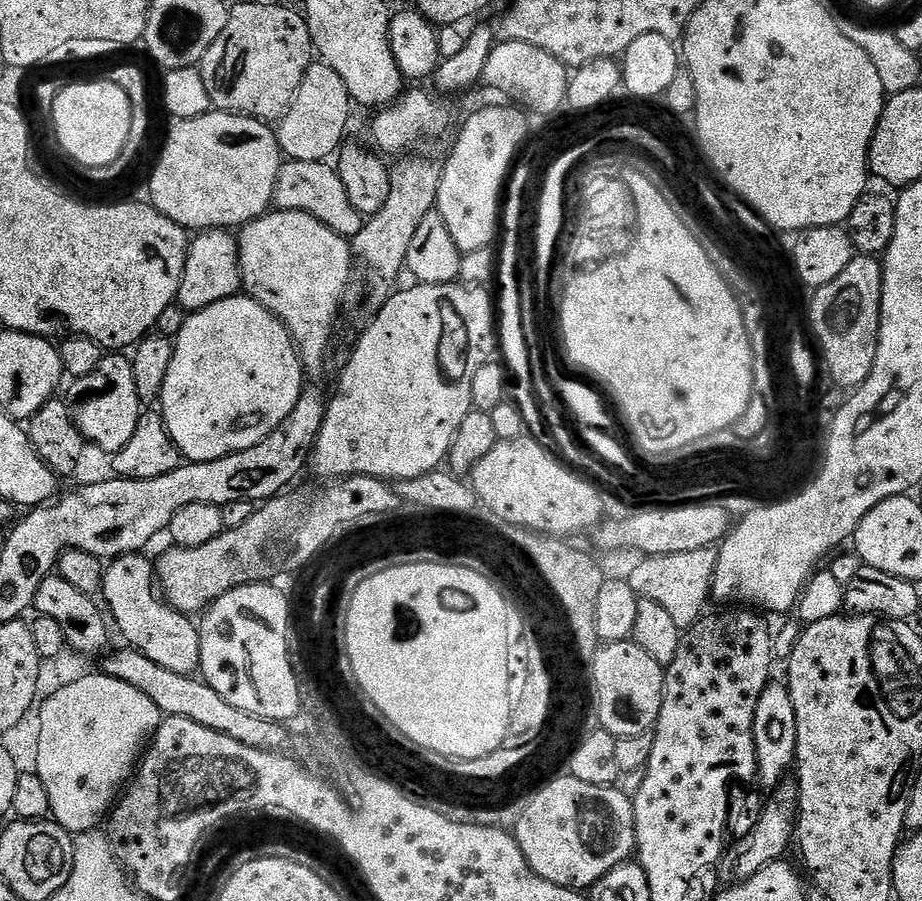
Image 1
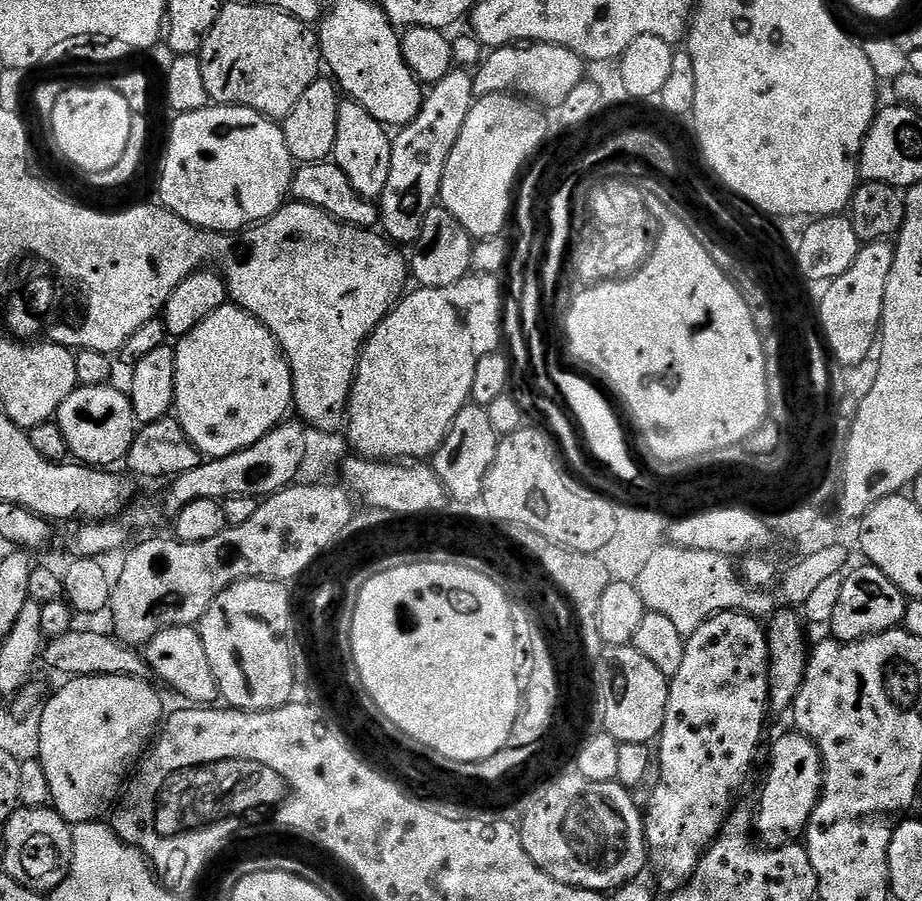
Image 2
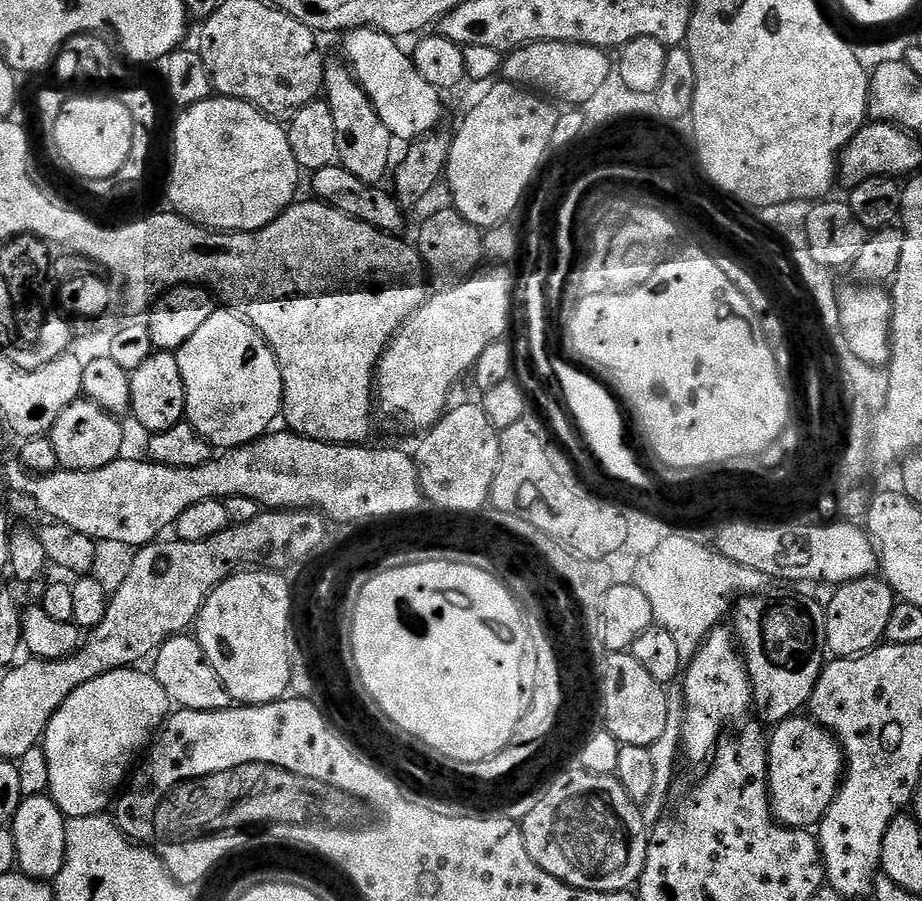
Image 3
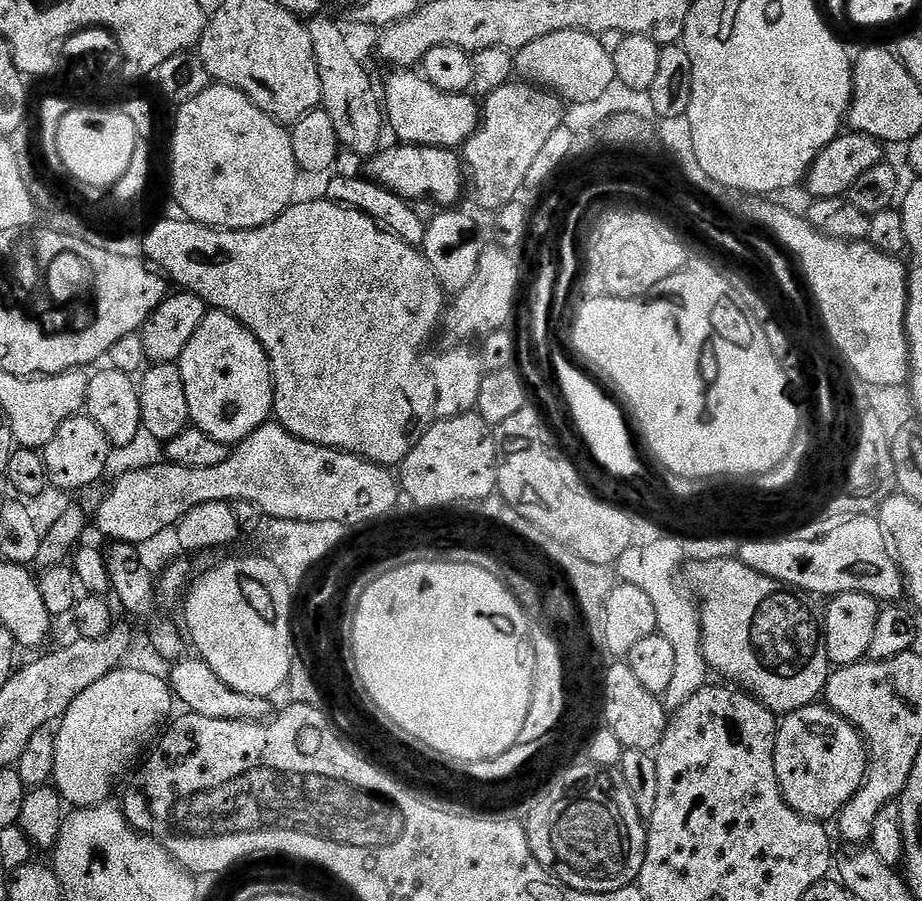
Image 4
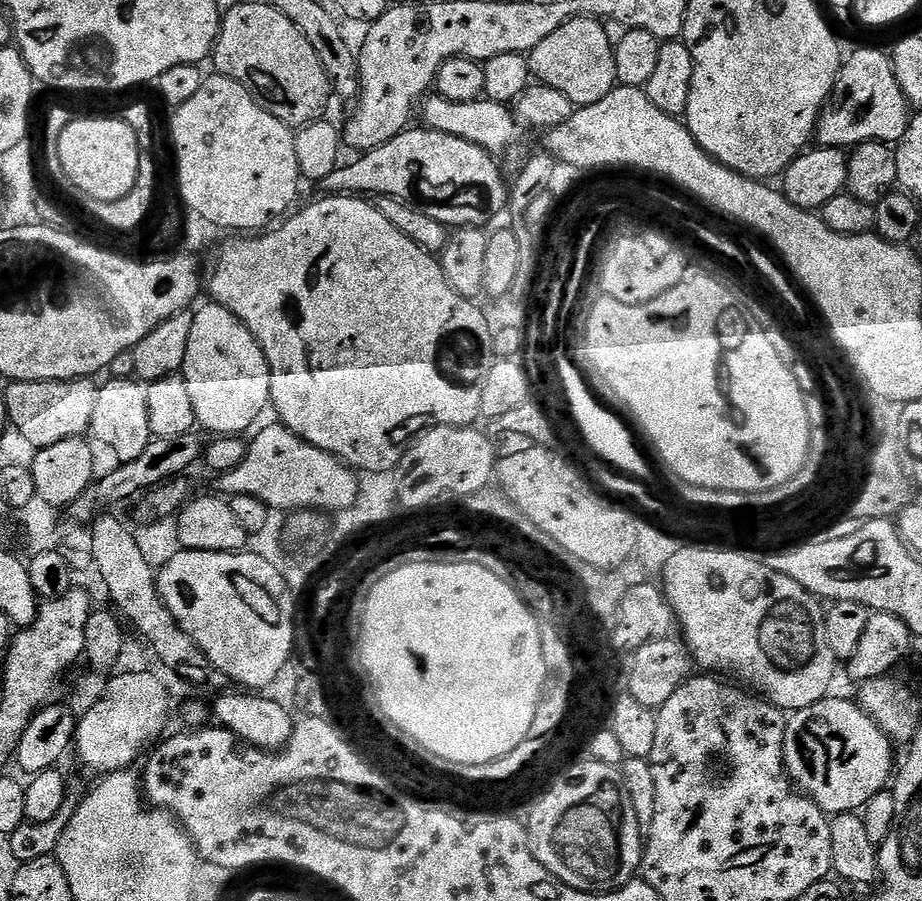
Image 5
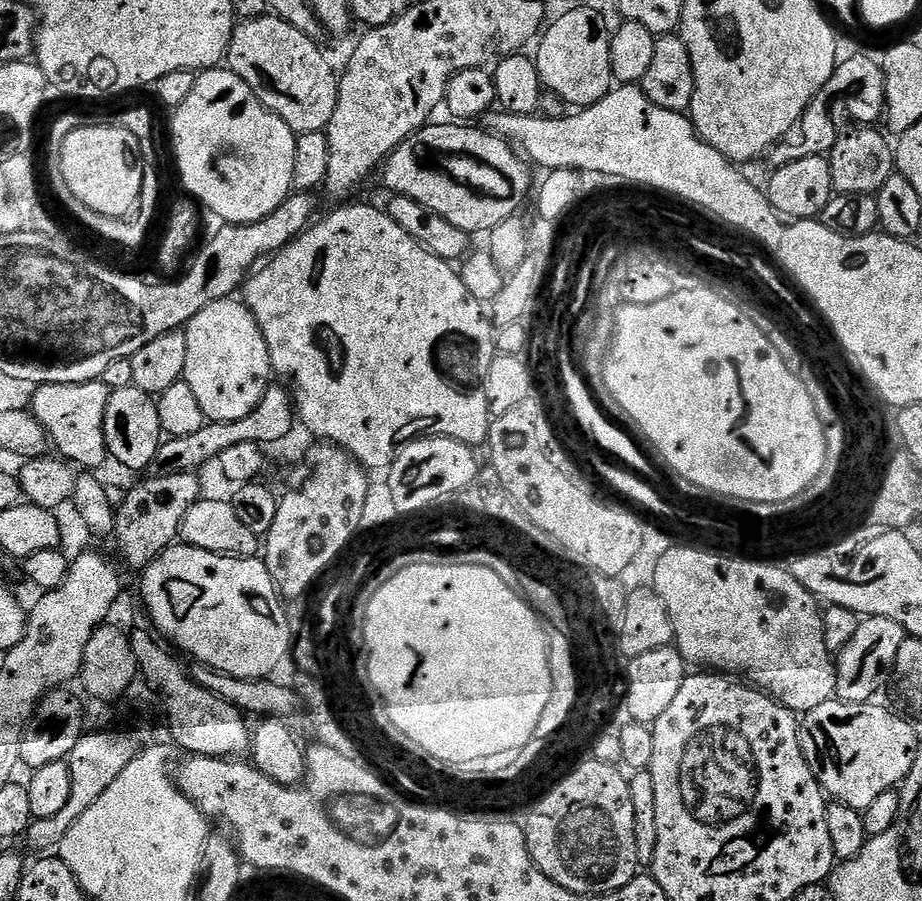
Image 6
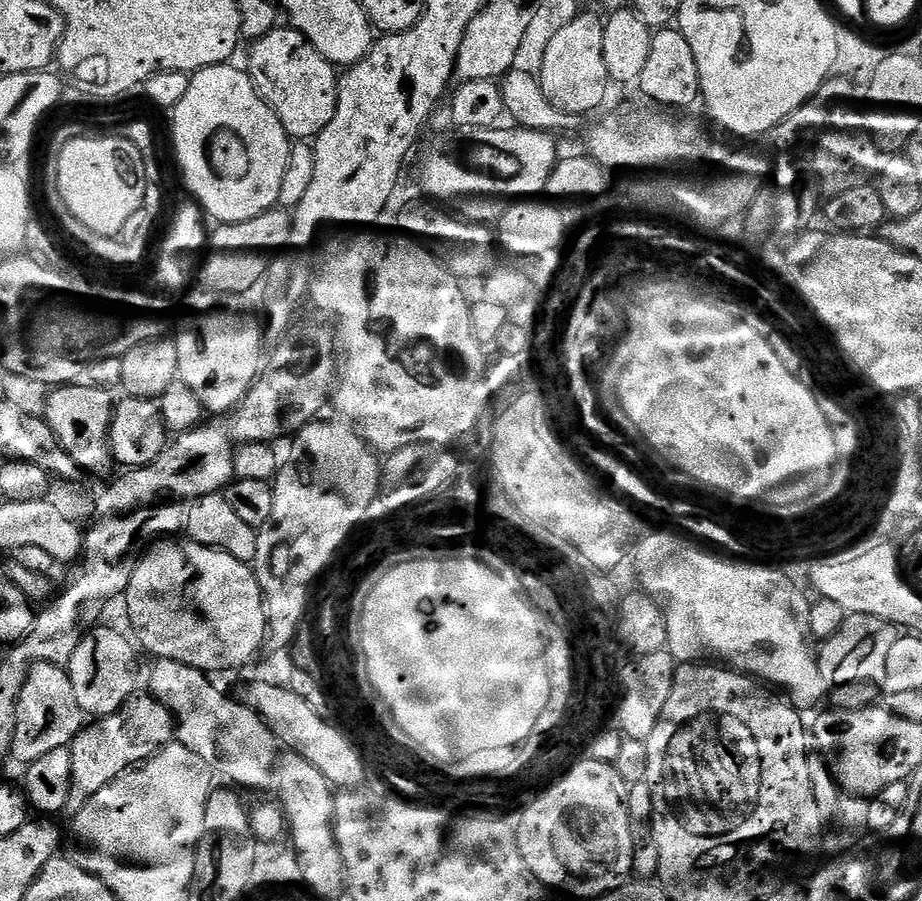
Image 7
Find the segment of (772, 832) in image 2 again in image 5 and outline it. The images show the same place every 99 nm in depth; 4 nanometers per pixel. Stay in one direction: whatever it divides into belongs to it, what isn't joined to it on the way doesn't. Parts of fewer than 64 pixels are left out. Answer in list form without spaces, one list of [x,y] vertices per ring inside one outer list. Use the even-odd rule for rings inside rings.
[[[825,698],[814,702],[814,706],[806,706],[802,710],[791,713],[787,717],[784,725],[784,765],[788,771],[788,777],[792,779],[799,791],[805,796],[809,796],[811,800],[817,804],[822,811],[829,817],[837,816],[843,812],[859,813],[864,805],[870,802],[870,798],[874,798],[874,794],[885,791],[889,787],[890,781],[894,776],[894,764],[892,768],[892,748],[894,749],[893,741],[888,739],[888,735],[874,723],[870,717],[864,713],[863,708],[855,699],[852,700],[832,700],[833,698]]]

